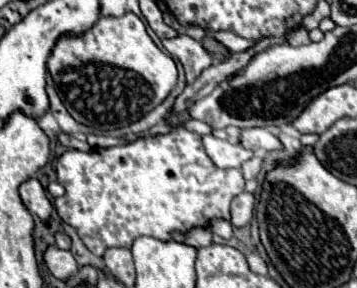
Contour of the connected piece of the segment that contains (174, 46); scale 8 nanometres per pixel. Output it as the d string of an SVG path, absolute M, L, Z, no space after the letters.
M177 34L175 38L163 38L161 44L173 58L179 58L179 62L183 64L187 84L191 84L207 66L213 64L211 54L201 46L201 42L193 40L187 34Z

